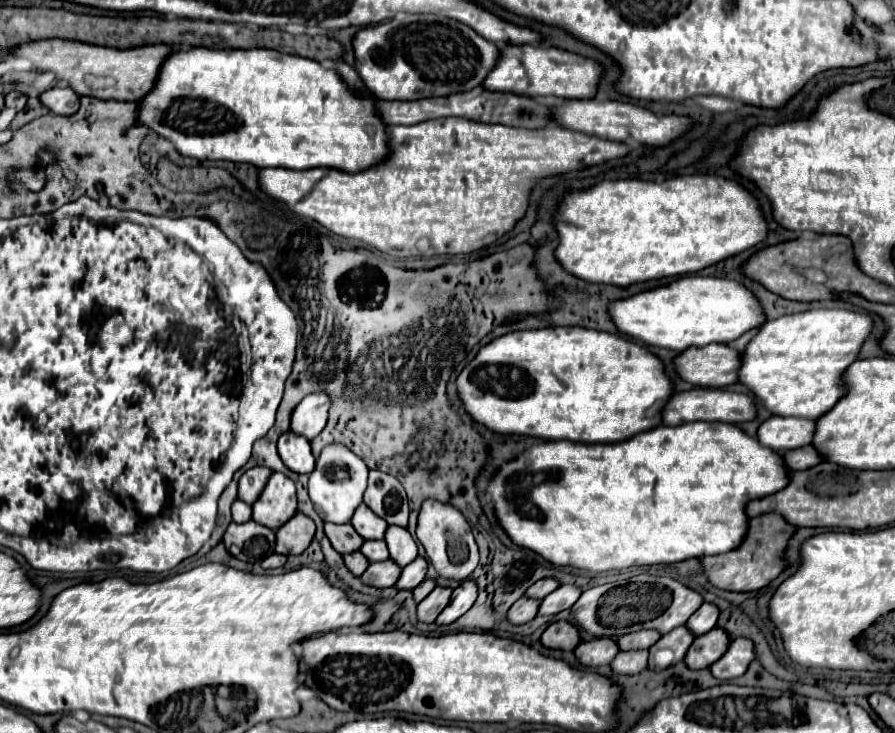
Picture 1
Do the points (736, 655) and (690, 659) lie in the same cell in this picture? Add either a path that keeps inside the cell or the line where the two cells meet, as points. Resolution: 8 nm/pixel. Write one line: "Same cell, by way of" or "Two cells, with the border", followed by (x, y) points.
Two cells, with the border (710, 669), (711, 664), (717, 662), (717, 660), (719, 660), (719, 658), (722, 658), (723, 654), (727, 652), (730, 643), (732, 642), (732, 639)

